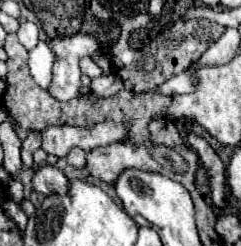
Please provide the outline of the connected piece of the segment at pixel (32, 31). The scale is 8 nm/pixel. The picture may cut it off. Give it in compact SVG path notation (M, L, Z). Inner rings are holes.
M26 21L26 23L20 23L20 29L18 29L18 41L26 47L26 49L32 49L36 43L38 43L38 27L32 23L32 21Z

